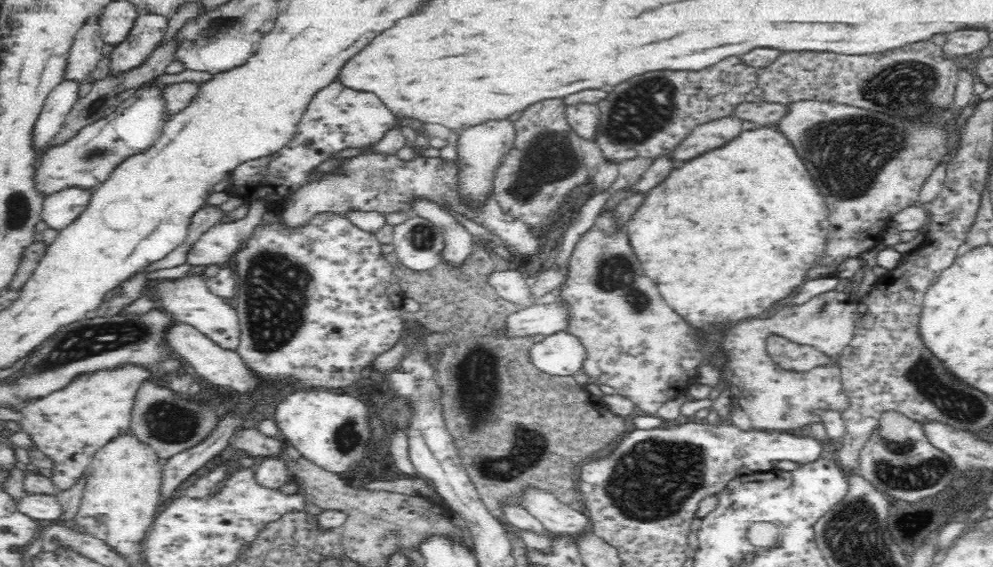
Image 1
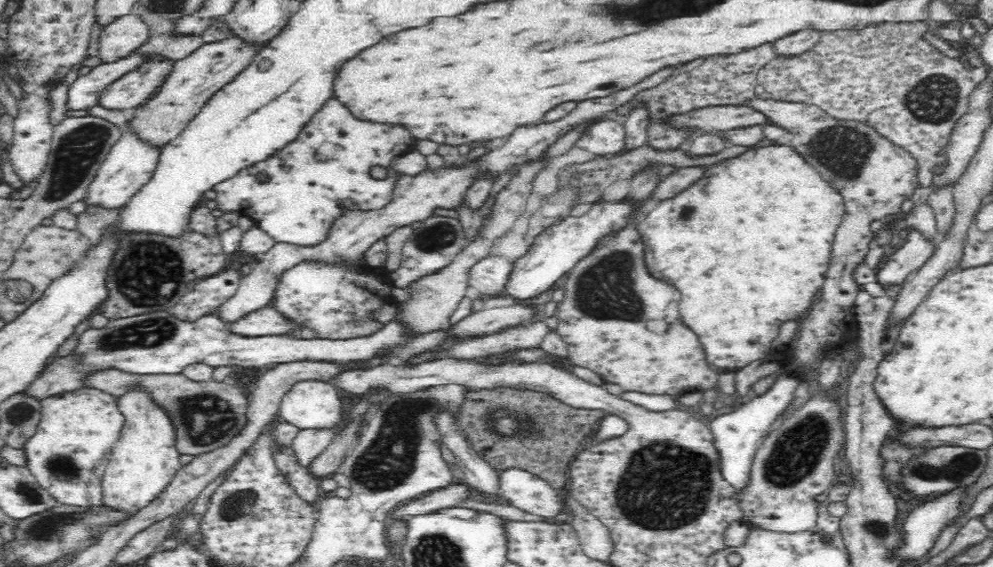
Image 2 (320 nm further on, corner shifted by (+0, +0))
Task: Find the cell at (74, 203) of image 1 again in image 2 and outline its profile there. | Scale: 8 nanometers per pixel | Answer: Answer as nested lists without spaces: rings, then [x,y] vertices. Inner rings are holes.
[[[122,130],[121,138],[110,147],[108,156],[100,164],[98,172],[90,181],[85,190],[83,200],[86,208],[120,208],[143,184],[146,182],[154,170],[161,148],[152,148],[136,139],[132,133]]]

